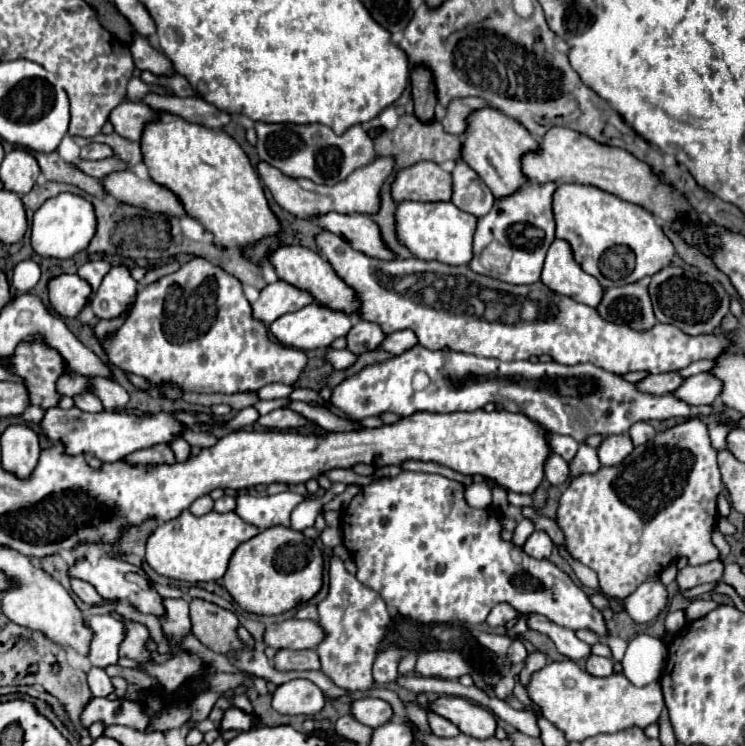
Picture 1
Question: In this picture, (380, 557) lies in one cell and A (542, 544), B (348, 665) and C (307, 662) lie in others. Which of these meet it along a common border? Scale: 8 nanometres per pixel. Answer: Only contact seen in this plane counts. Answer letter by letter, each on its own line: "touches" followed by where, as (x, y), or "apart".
A: touches (532, 556)
B: touches (372, 590)
C: apart

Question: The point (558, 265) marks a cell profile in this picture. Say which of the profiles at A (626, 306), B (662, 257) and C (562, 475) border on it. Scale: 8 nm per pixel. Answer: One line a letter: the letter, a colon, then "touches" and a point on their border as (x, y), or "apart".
A: touches (600, 298)
B: touches (578, 263)
C: apart

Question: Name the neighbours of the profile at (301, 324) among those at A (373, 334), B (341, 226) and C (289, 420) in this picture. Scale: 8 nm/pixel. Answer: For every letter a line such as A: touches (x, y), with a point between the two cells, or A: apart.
A: touches (351, 326)
B: apart
C: apart

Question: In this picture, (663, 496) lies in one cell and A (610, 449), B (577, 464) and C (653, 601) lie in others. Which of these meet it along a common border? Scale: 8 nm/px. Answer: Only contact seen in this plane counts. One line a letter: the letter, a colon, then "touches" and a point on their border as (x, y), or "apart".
A: touches (621, 462)
B: touches (586, 473)
C: touches (638, 586)

